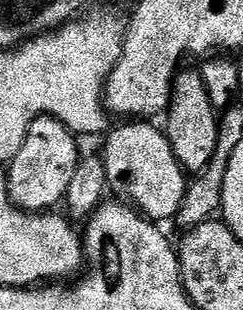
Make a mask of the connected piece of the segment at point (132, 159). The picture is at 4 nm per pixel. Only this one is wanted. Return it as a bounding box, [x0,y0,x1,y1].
[102,122,190,222]

